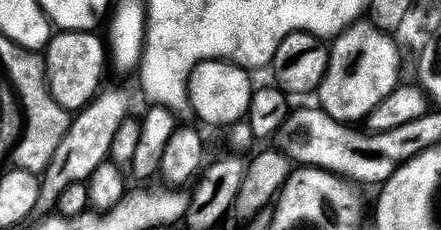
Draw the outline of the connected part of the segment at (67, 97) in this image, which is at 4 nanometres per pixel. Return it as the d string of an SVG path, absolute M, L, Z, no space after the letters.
M58 31L50 38L50 44L44 50L46 58L46 78L52 91L52 99L60 107L71 111L81 111L93 103L103 88L102 75L108 69L108 47L98 38L97 32L72 33Z

